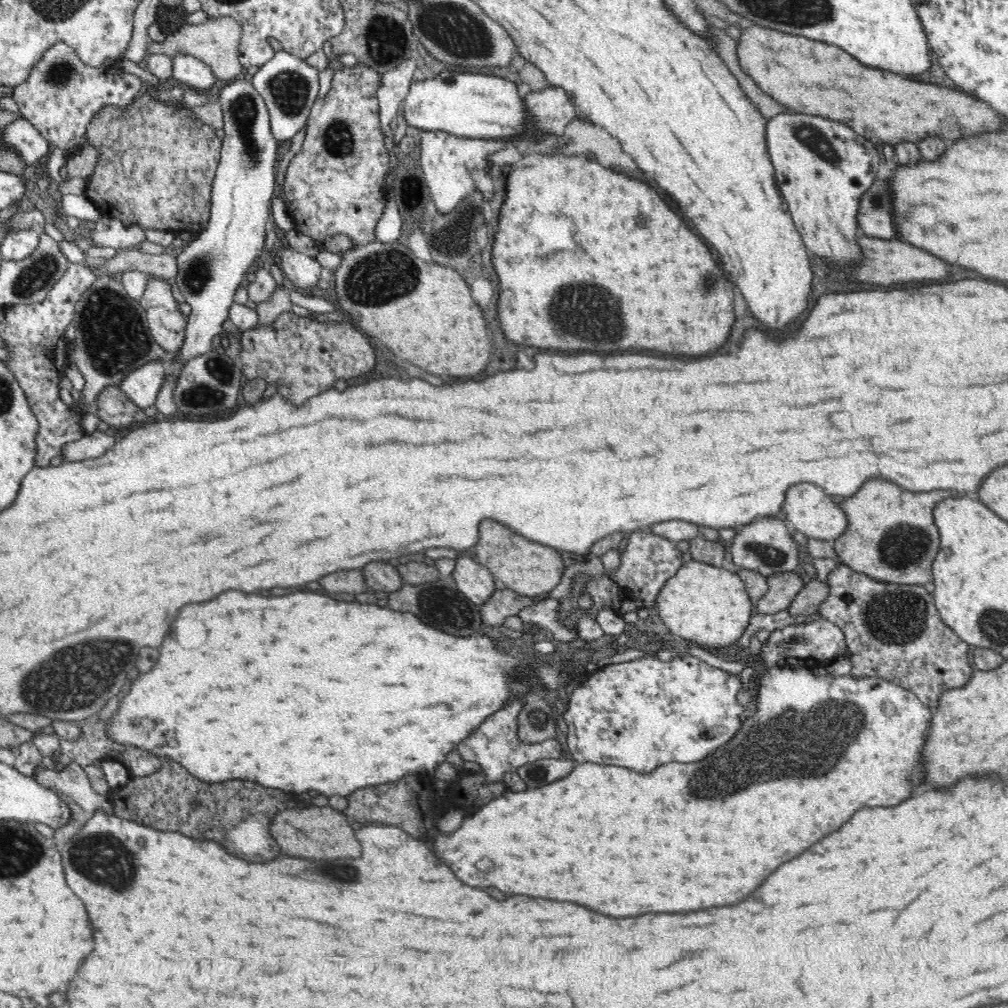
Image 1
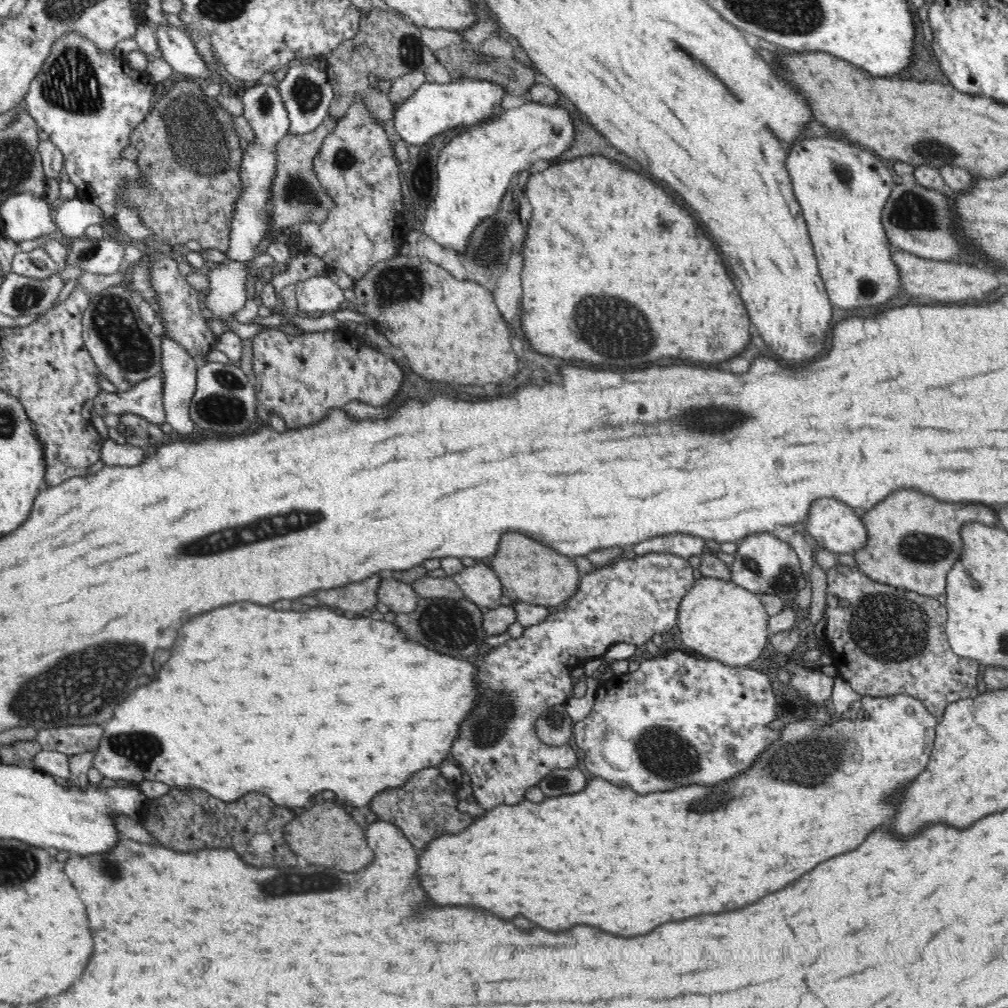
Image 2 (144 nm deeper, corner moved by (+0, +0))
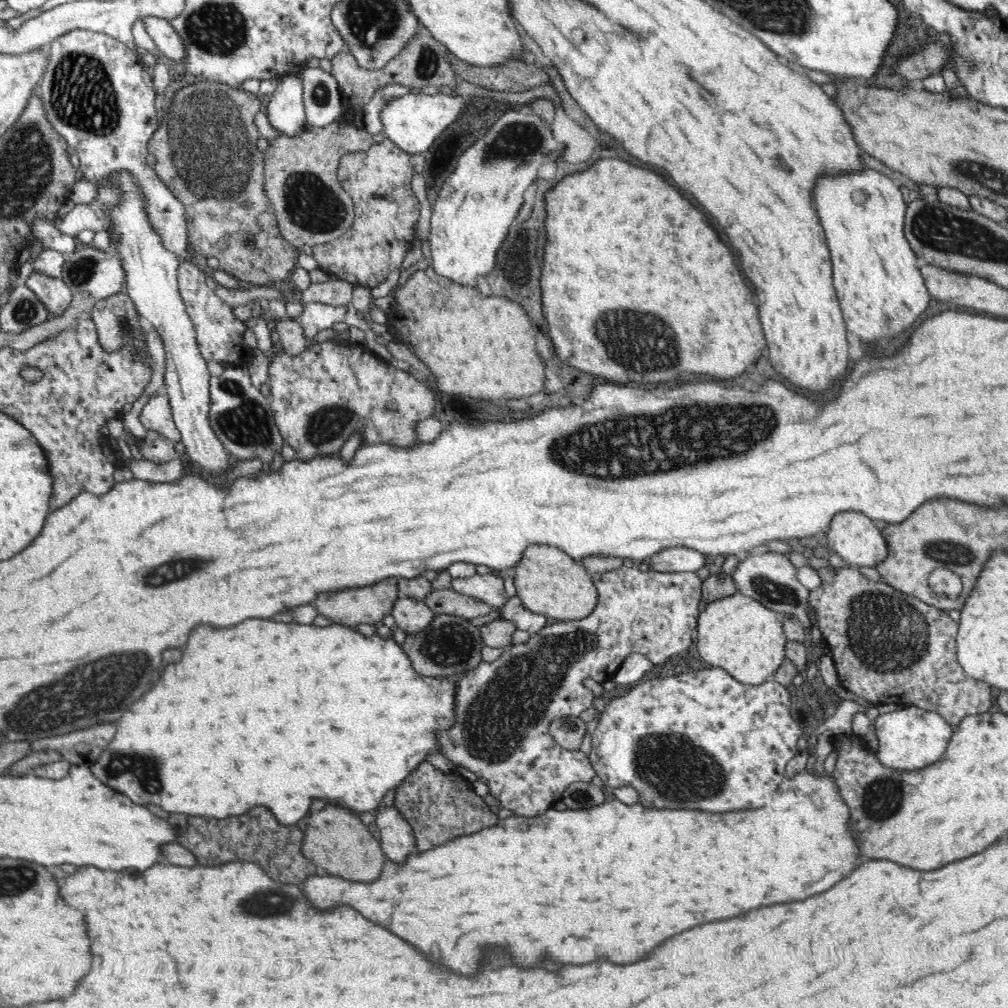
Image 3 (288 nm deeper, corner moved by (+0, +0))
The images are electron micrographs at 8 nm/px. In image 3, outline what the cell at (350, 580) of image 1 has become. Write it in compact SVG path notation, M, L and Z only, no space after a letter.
M386 578L380 580L374 586L362 586L362 588L346 588L342 592L322 592L316 596L316 610L326 616L328 620L334 620L342 626L350 626L354 630L362 628L376 628L376 624L384 624L384 618L392 614L396 600L400 598L398 578Z

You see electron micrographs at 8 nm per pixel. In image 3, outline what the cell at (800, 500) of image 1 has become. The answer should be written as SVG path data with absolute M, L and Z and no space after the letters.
M858 512L836 514L830 522L830 532L826 536L828 536L830 552L836 552L848 566L856 570L866 570L866 568L876 570L876 566L882 560L886 560L886 556L890 556L890 546L886 544L882 526L876 524L872 518L868 518L866 514L858 514Z

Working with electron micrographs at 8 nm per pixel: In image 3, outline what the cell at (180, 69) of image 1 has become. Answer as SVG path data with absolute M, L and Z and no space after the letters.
M150 16L150 18L144 18L144 24L146 24L148 34L152 36L152 40L156 42L156 46L164 52L164 56L168 60L182 60L184 62L186 48L182 44L180 36L174 34L174 28L170 26L168 20Z

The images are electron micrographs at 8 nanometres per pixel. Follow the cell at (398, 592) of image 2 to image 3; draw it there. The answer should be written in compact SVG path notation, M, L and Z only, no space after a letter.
M398 598L392 616L396 618L396 626L406 634L426 632L436 618L434 610L426 602L412 600L412 598Z

